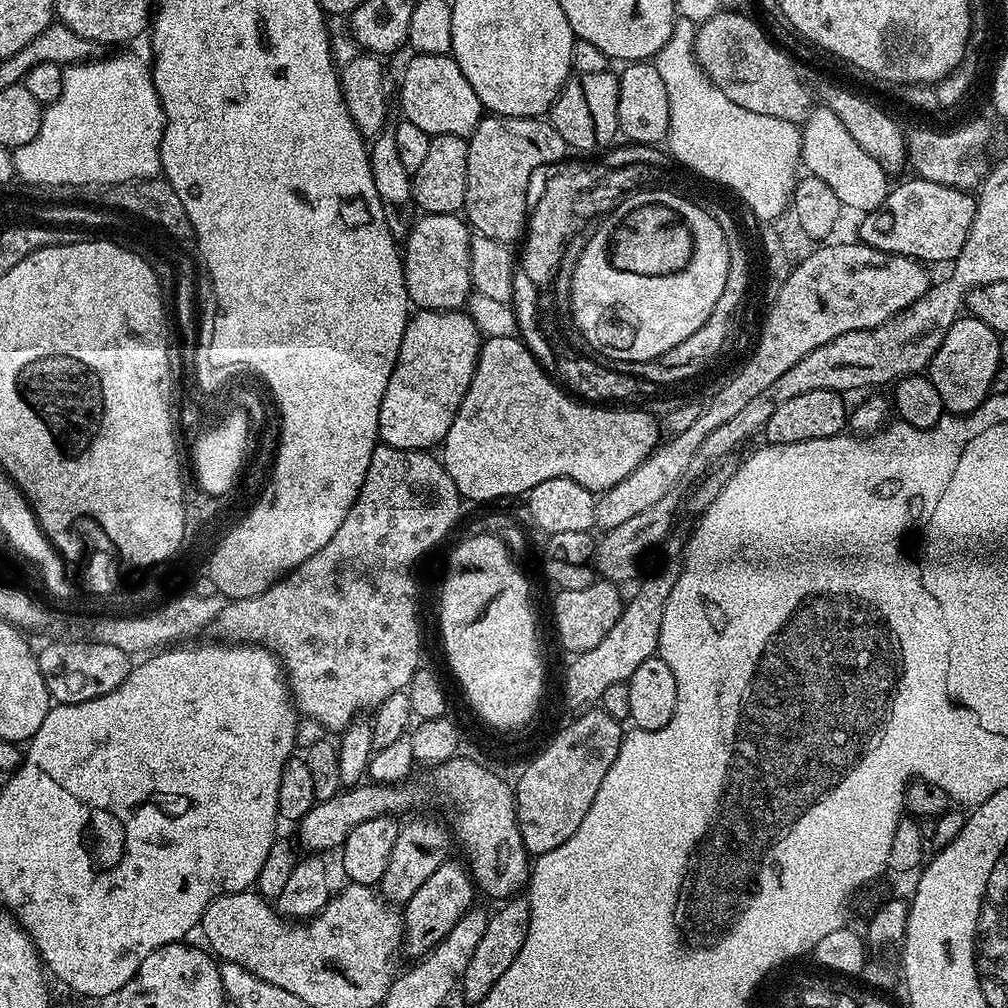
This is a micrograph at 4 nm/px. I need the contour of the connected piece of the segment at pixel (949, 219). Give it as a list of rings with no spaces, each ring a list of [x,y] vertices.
[[[919,178],[906,180],[889,191],[887,200],[878,205],[875,210],[867,213],[860,224],[859,239],[863,243],[883,252],[893,252],[895,256],[911,256],[917,262],[928,260],[955,261],[956,255],[966,246],[966,238],[972,229],[976,213],[977,197],[971,191],[963,188],[951,188],[938,182],[930,182]]]

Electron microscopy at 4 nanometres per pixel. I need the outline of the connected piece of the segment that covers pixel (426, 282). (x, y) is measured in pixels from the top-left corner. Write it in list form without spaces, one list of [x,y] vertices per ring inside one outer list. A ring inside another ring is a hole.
[[[424,214],[413,223],[407,240],[402,244],[402,259],[408,299],[417,309],[425,312],[455,312],[467,305],[468,297],[474,291],[470,272],[472,237],[465,217],[460,214]]]

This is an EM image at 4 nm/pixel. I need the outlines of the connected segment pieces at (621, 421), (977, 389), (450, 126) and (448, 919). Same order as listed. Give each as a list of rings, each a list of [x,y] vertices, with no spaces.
[[[517,337],[487,338],[481,343],[480,357],[476,363],[474,378],[470,382],[470,386],[460,403],[458,414],[442,442],[444,469],[446,474],[450,474],[450,478],[454,478],[454,486],[458,486],[460,495],[465,501],[500,500],[503,496],[523,497],[531,488],[538,486],[538,482],[546,482],[546,478],[570,478],[574,482],[578,482],[578,486],[582,486],[587,492],[599,494],[622,482],[635,468],[640,467],[645,460],[657,451],[658,445],[656,446],[656,443],[660,440],[660,428],[656,425],[656,420],[650,413],[639,412],[636,409],[639,407],[636,406],[597,406],[592,402],[581,402],[569,395],[555,379],[552,381],[548,376],[550,375],[546,369],[536,361],[534,354],[528,350],[528,345]]]
[[[971,314],[961,315],[946,331],[946,336],[926,369],[928,380],[934,382],[934,390],[938,390],[942,398],[945,413],[967,416],[988,399],[995,374],[1001,368],[1000,339],[993,328]]]
[[[451,55],[411,57],[413,60],[404,68],[404,113],[403,119],[414,122],[428,136],[438,134],[454,134],[465,138],[471,136],[478,126],[486,109],[480,103],[478,94],[474,94],[474,86],[466,82],[466,74],[462,74]]]
[[[445,859],[443,864],[414,890],[414,898],[410,898],[402,908],[402,952],[406,957],[423,958],[464,916],[469,908],[473,907],[478,889],[472,879],[471,872],[459,859]]]

